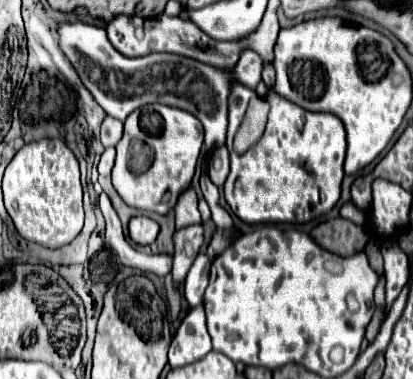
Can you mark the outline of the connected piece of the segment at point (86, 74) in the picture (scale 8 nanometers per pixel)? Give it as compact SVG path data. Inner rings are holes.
M63 23L59 25L59 45L77 69L83 85L91 91L95 101L107 115L125 121L125 117L141 105L163 103L193 113L205 127L205 147L213 151L225 145L228 126L228 97L231 83L238 81L265 97L268 88L261 81L262 59L253 50L241 52L239 61L232 70L219 69L191 57L175 53L149 53L145 57L125 57L109 41L101 27L89 23Z

